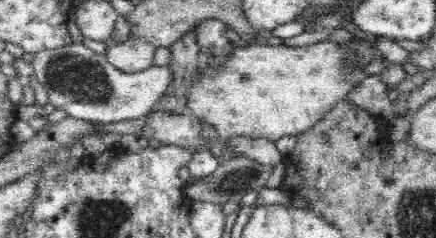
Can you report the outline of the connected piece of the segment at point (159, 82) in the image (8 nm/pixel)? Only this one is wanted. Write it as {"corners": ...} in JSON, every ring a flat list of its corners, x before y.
{"corners":[[80,43,38,53,33,69,49,95,49,103,74,118,103,124,147,116,166,96,176,77,170,64,154,65,136,73,122,72,108,61,106,55,96,54]]}

